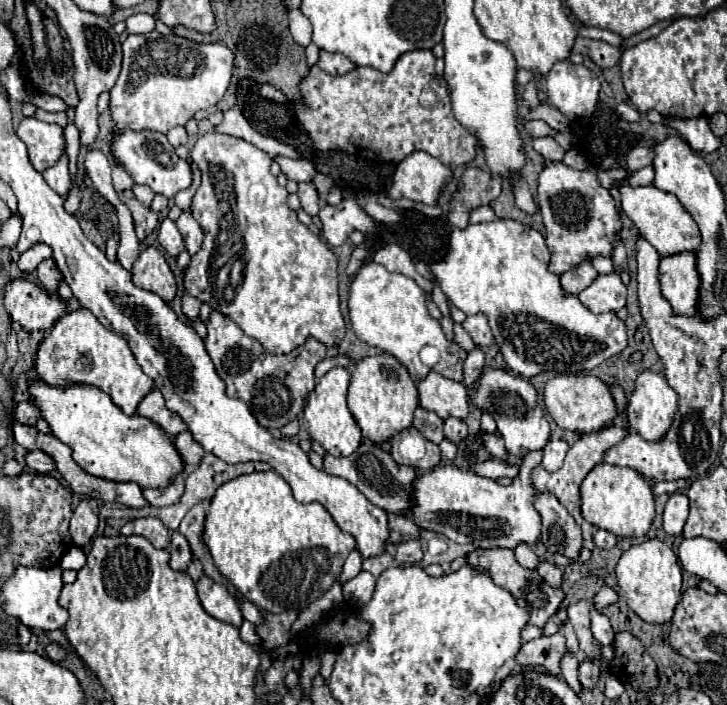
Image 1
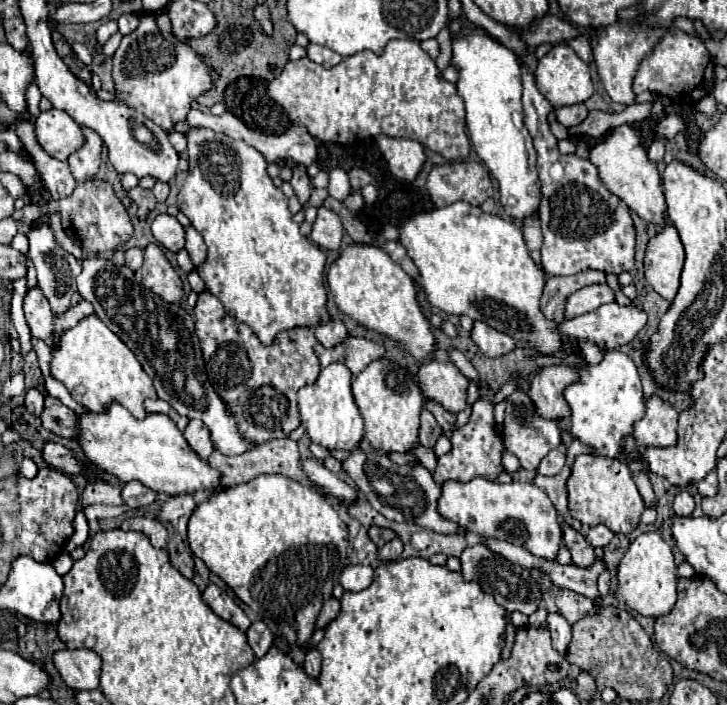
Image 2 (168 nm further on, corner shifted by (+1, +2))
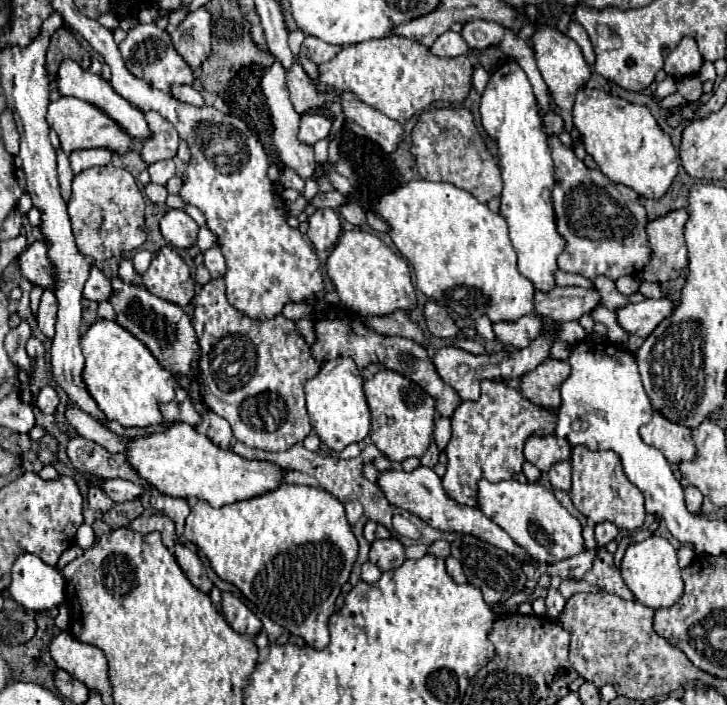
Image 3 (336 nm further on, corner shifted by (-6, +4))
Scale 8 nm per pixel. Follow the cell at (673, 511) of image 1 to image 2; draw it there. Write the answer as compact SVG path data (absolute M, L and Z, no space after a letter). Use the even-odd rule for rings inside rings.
M686 490L678 492L676 498L674 498L674 506L672 506L674 514L678 516L690 516L694 512L694 496Z

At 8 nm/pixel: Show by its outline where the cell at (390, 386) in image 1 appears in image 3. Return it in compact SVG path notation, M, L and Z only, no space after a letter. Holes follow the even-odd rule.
M379 370L373 378L365 380L365 396L371 410L371 440L393 462L403 462L409 456L421 458L433 436L433 398L413 380L395 370Z

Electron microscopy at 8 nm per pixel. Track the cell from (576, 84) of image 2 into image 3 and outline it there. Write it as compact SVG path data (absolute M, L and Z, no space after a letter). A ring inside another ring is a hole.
M537 26L535 34L529 38L529 42L533 44L535 52L537 52L537 66L539 66L539 72L545 80L545 84L549 86L549 92L553 94L553 100L559 108L559 114L564 120L564 130L571 130L573 128L573 104L575 104L575 96L577 92L589 82L591 78L591 70L589 70L589 64L585 62L583 54L581 54L581 48L575 40L571 40L569 36L557 32L557 30L551 30L547 26Z

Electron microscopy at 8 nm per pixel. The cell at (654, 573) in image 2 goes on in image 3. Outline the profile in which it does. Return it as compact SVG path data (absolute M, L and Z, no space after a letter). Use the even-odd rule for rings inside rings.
M649 536L635 546L629 546L621 564L621 576L627 588L635 594L635 600L653 610L671 608L683 596L683 578L677 564L677 550L663 536Z

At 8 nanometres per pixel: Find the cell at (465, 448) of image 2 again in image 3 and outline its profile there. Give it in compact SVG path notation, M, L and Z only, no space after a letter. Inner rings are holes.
M481 380L481 398L477 402L461 402L457 412L451 416L453 436L445 448L449 458L447 472L443 476L443 488L453 500L475 506L473 492L477 482L487 478L489 482L501 482L521 472L523 446L531 434L551 434L555 430L557 416L551 410L533 406L513 386L505 386L493 380Z

